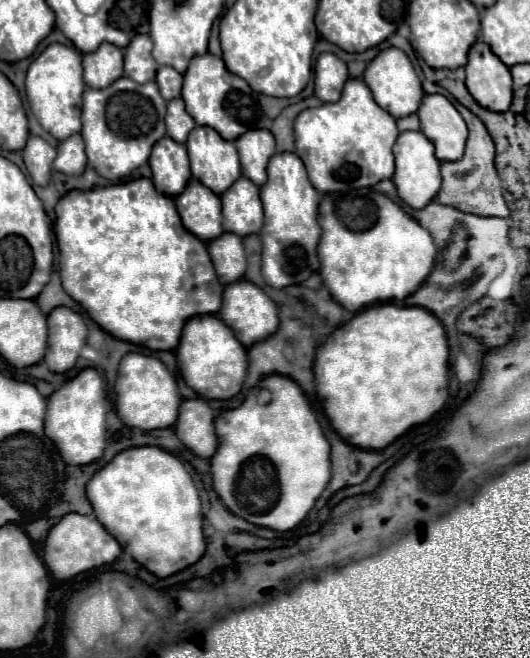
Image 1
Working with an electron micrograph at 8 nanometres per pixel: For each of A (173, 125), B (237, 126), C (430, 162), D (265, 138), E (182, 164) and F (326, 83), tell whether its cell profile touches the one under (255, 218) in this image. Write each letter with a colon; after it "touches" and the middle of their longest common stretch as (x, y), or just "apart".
A: apart
B: apart
C: apart
D: touches (251, 180)
E: apart
F: apart

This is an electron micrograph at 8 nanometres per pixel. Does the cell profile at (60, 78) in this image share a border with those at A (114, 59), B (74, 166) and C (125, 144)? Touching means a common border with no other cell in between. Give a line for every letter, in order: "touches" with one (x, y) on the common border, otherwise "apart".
A: touches (82, 71)
B: touches (69, 135)
C: touches (82, 109)

